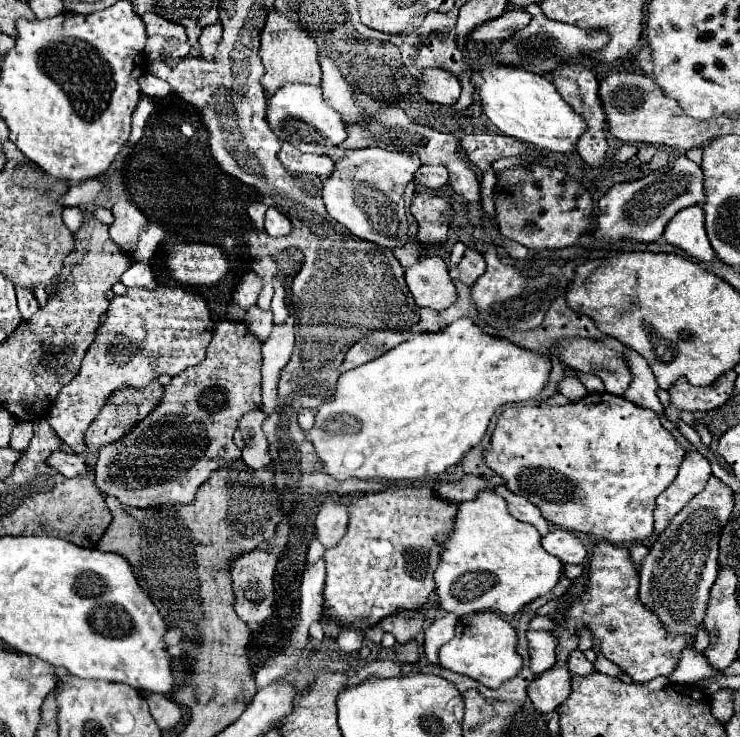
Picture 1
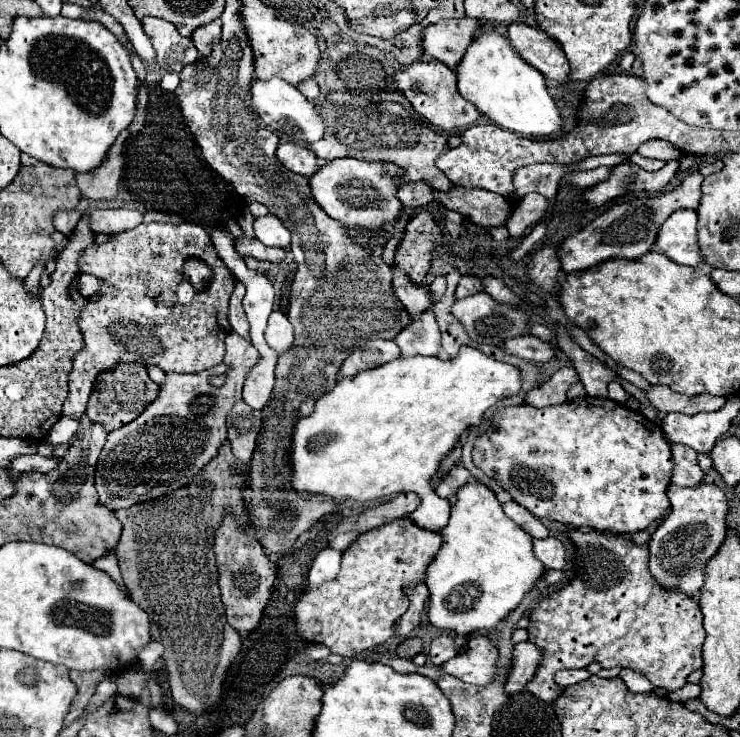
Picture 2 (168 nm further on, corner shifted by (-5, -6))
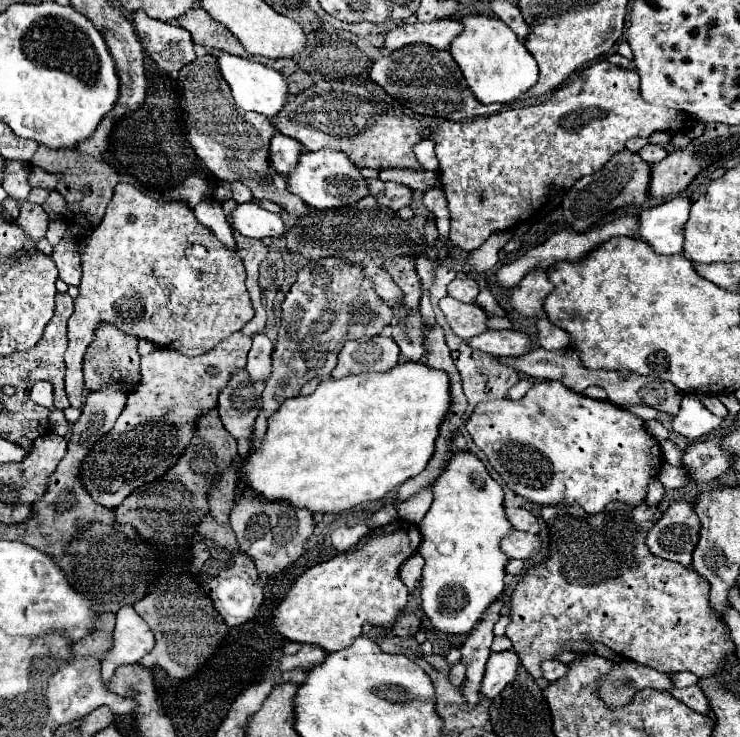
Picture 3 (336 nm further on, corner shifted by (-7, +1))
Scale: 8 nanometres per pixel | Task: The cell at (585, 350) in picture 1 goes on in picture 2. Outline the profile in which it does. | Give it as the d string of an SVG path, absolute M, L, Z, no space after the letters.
M523 335L517 339L509 339L505 343L505 349L511 351L513 355L519 355L533 363L547 363L547 361L555 359L557 351L559 351L551 343L545 343L535 335Z

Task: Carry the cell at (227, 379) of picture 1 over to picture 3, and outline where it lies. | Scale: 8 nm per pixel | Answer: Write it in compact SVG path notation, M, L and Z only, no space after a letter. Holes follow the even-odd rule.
M235 332L207 354L195 358L183 356L169 348L159 348L147 356L141 356L141 380L129 394L127 406L115 426L101 440L97 440L81 464L81 484L99 506L119 506L131 490L163 476L167 468L177 462L195 432L195 418L199 418L199 410L207 410L207 406L217 408L219 390L227 384L229 374L237 368L245 368L249 348L251 338ZM209 366L215 366L217 374L209 374Z

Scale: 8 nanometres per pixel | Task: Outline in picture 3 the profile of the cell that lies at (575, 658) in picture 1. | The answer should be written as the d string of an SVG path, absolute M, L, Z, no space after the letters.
M547 660L541 664L541 670L543 670L543 678L547 682L555 682L565 672L565 664L561 664L557 660Z

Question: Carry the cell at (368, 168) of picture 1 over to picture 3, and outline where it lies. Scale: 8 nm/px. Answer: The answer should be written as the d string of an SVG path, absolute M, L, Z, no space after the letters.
M321 148L317 152L303 152L295 170L287 174L287 190L299 196L307 206L315 210L327 210L335 206L343 206L345 202L357 202L367 196L367 186L363 186L363 178L357 166L351 160L333 148Z

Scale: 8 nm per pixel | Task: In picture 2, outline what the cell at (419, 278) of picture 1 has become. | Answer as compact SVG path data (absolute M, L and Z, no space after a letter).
M401 271L395 273L393 289L395 289L395 295L399 297L399 301L405 305L405 309L411 315L421 315L423 311L427 311L433 305L429 285L423 285L423 283L417 285L409 279L409 275L405 275Z

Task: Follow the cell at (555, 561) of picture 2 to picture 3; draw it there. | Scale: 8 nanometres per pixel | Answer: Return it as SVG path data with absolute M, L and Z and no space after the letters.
M515 530L499 542L499 548L509 558L533 558L539 554L541 542L535 534L523 534Z

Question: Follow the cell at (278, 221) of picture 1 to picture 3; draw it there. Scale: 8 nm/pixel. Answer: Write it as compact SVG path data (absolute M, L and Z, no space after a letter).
M257 202L249 204L239 204L231 214L229 214L229 226L237 230L243 236L249 238L275 238L285 232L283 220L279 214L263 210Z

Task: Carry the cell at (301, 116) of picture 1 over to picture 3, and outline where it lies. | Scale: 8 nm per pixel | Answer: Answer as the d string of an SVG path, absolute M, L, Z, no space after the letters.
M219 50L217 54L213 52L213 56L217 58L219 72L221 72L223 80L229 84L229 88L233 92L233 98L235 98L235 104L239 108L261 112L267 118L271 118L273 114L277 114L283 108L289 92L287 92L285 78L277 70L273 70L269 66L263 66L259 62L253 62L253 60L241 58L241 56L233 56L233 54L223 52L223 50Z

